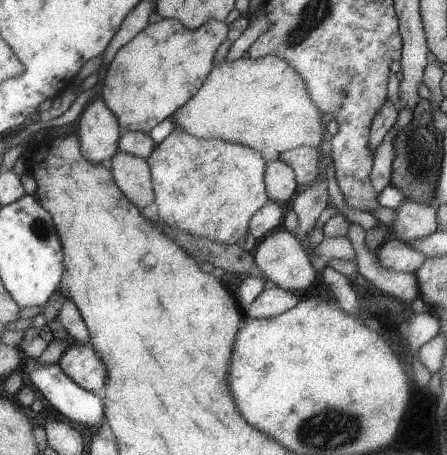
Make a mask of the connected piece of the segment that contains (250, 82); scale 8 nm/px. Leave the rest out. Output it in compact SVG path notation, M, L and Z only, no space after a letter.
M268 55L257 59L238 58L234 62L226 59L214 64L212 72L208 74L202 88L184 104L171 114L175 126L200 138L220 138L226 142L240 143L262 152L268 161L278 160L282 152L297 146L319 148L327 132L321 121L321 113L308 92L304 78L296 72L296 68L282 60L280 56Z

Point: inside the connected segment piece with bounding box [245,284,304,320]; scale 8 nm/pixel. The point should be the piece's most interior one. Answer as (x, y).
(272, 301)

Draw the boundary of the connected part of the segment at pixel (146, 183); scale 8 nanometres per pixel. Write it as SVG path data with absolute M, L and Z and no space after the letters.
M118 152L111 158L112 176L123 193L140 209L155 200L151 181L151 165L144 157Z

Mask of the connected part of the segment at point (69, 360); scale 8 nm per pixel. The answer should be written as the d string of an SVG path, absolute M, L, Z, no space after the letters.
M73 344L57 362L76 384L96 392L107 384L107 365L91 344Z

